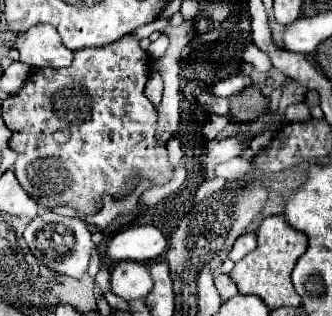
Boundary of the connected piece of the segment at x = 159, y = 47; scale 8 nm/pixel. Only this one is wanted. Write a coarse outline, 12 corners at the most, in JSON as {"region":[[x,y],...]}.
{"region":[[168,35],[150,43],[148,55],[158,59],[170,43]]}

